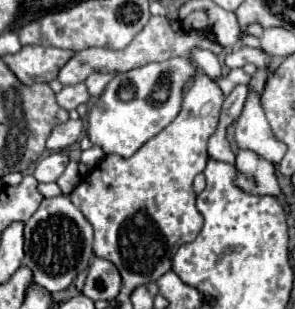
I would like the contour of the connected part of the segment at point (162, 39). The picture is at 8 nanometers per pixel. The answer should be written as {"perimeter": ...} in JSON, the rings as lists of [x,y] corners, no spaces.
{"perimeter":[[[152,16],[148,20],[148,24],[142,28],[140,34],[136,34],[136,38],[124,48],[124,50],[110,50],[110,48],[86,48],[76,52],[58,72],[58,80],[60,84],[68,86],[68,84],[78,84],[84,82],[92,72],[128,72],[132,68],[140,68],[148,62],[162,62],[174,56],[182,56],[182,58],[190,58],[190,50],[194,46],[200,48],[208,48],[214,54],[222,52],[222,46],[216,42],[216,36],[210,32],[184,32],[184,34],[174,34],[170,28],[170,22],[164,16]]]}

